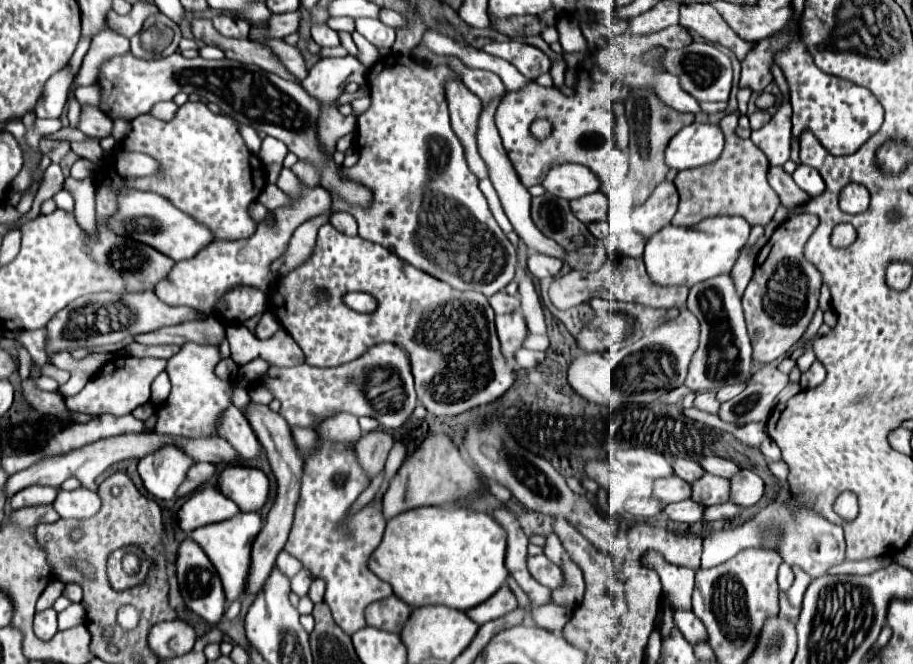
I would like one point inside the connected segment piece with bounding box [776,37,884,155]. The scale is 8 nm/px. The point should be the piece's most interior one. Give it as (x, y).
(836, 111)

